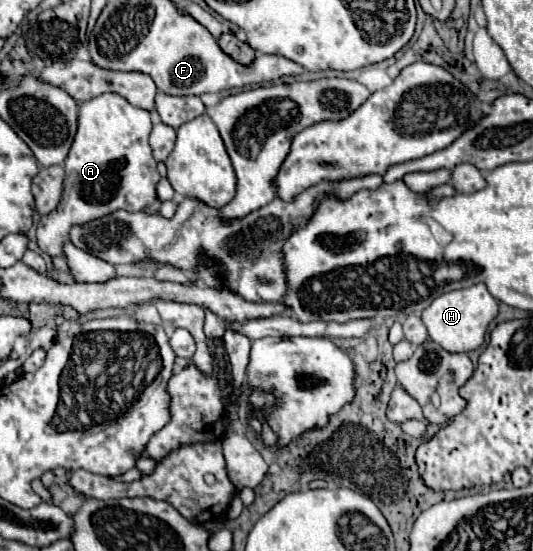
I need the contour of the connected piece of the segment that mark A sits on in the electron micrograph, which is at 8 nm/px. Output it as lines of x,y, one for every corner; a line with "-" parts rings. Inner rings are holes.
104,93
100,97
94,97
92,101
84,101
80,105
80,115
78,115
78,133
72,143
72,149
64,161
64,191
58,207
44,215
36,227
36,237
38,245
42,251
48,255
62,255
62,245
68,239
68,229
72,225
82,225
92,219
104,217
108,213
114,213
116,209
126,209
126,211
142,211
150,203
156,201
156,185
160,181
156,161
152,157
148,137
152,131
152,121
150,113
144,109
138,109
130,105
126,99
122,99
116,93

